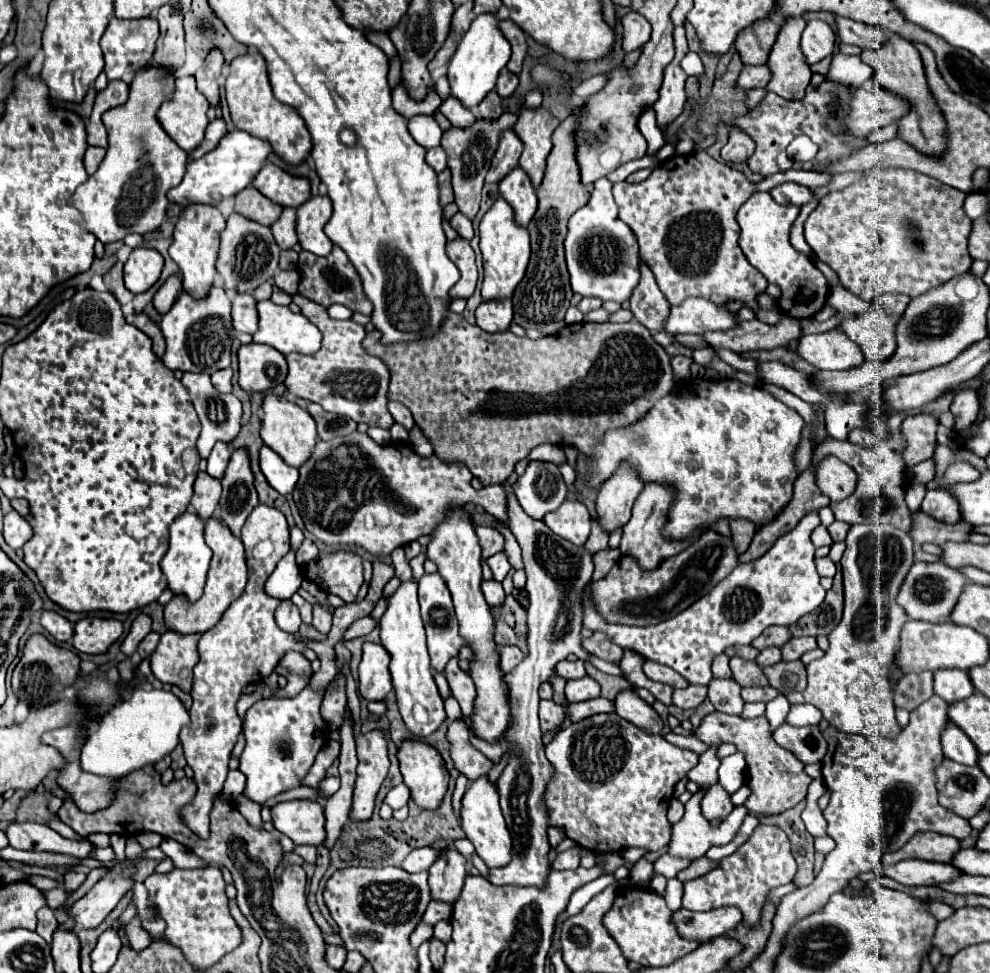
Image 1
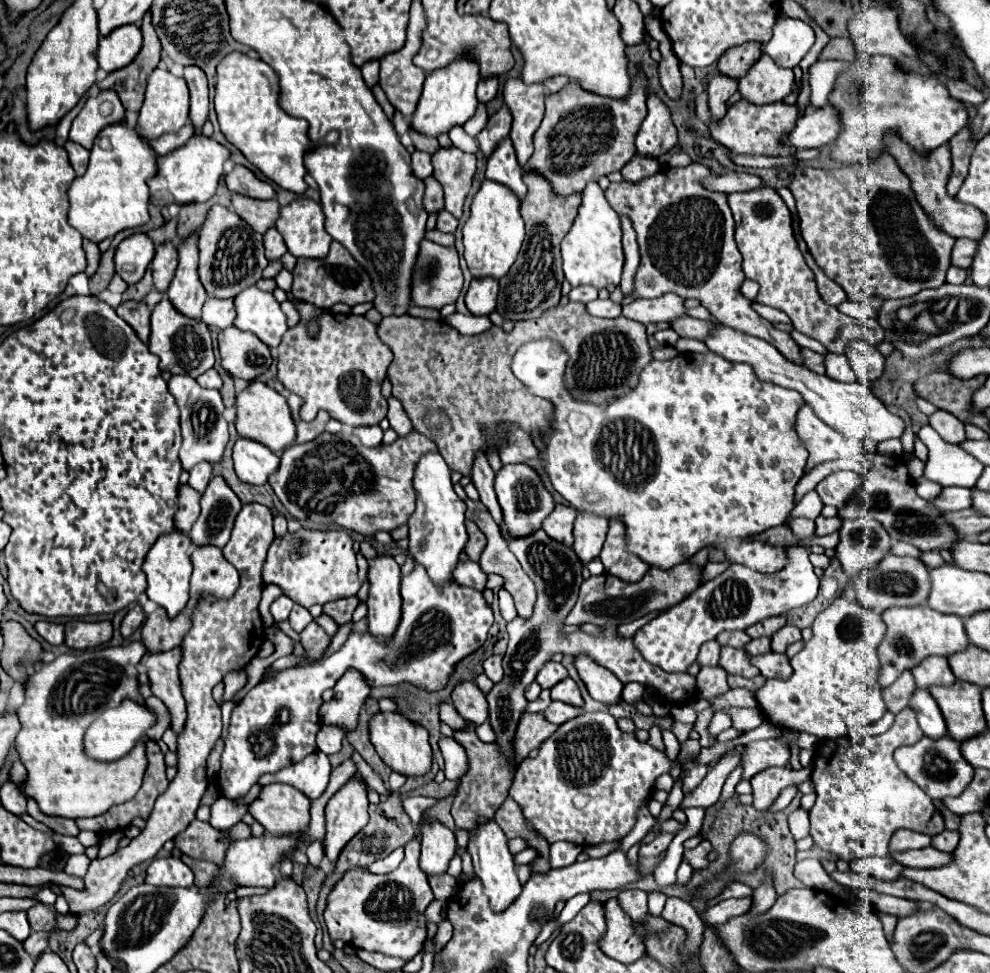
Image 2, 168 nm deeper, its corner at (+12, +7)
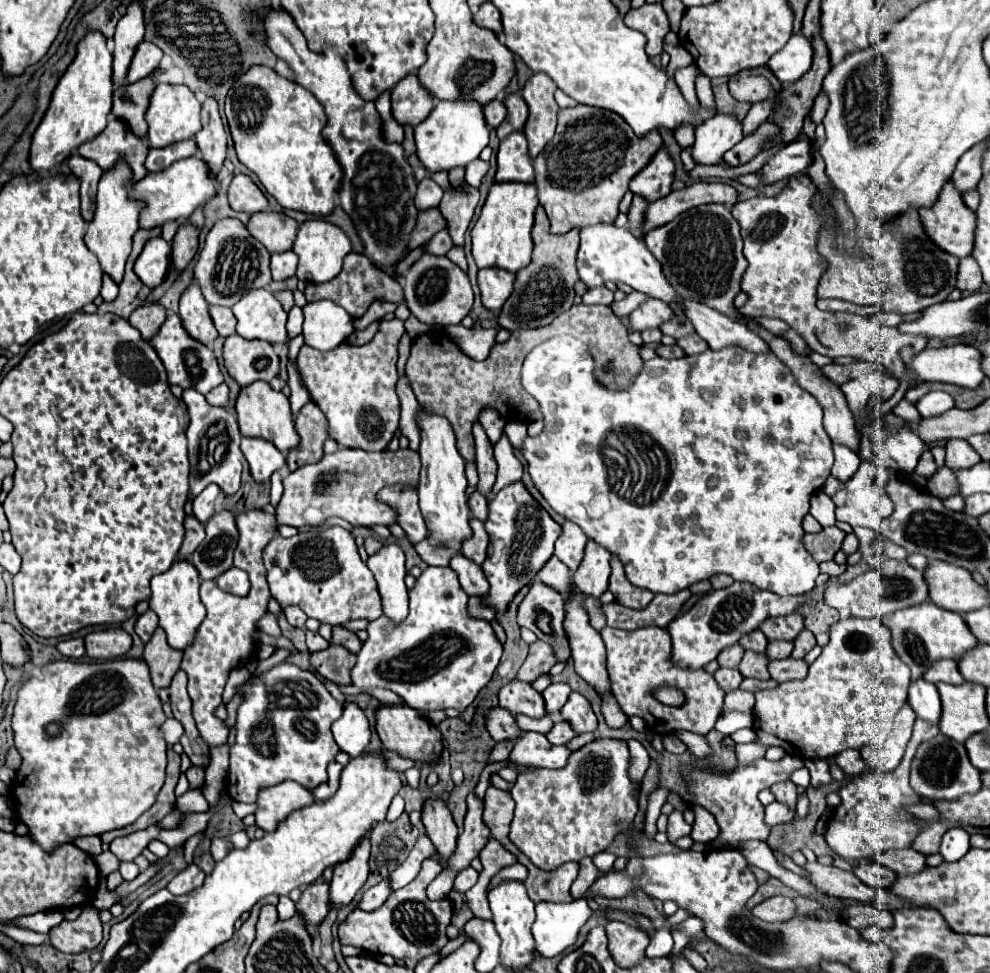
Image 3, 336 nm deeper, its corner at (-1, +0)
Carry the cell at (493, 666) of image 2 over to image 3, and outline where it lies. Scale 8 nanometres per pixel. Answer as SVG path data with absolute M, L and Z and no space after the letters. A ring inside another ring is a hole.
M513 680L501 688L499 706L509 710L513 716L517 716L517 714L525 714L531 718L545 716L543 696L537 690L533 690L531 684L525 684L519 680Z

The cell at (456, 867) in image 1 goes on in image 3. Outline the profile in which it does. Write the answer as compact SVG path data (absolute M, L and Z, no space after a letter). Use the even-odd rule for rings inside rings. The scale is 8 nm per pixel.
M439 798L425 800L423 810L421 810L421 822L425 826L427 836L437 846L439 854L449 858L455 852L459 834L457 834L457 826L453 822L453 816L451 816L447 804Z

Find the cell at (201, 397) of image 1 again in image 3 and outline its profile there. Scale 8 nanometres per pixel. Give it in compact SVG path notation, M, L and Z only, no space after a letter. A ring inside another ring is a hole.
M193 388L183 390L181 400L189 412L189 428L187 428L187 450L189 450L189 494L187 498L193 500L205 486L217 484L225 496L235 494L241 488L241 468L243 468L243 454L239 450L239 426L235 414L227 412L225 408L209 406L205 396Z

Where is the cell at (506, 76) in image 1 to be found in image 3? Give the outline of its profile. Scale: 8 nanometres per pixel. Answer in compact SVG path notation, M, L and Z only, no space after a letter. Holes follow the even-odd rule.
M493 100L493 102L489 102L489 104L483 108L483 114L485 114L487 126L489 126L489 128L497 128L497 126L505 120L507 108L503 106L501 100Z

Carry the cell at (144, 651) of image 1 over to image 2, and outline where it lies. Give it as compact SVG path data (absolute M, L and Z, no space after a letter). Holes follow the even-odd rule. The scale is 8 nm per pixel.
M132 641L116 649L110 647L86 649L80 655L60 655L42 669L32 671L30 677L26 679L26 701L16 711L22 721L22 729L16 737L16 751L20 753L20 759L28 769L26 795L34 797L46 815L60 815L68 819L96 817L106 813L112 805L124 803L138 793L142 785L142 775L146 771L144 743L140 741L128 755L124 755L118 761L100 763L84 755L82 737L102 709L116 707L122 703L122 699L134 699L140 703L144 701L138 693L138 671L136 671L136 665L140 663L144 653L146 647L142 641Z

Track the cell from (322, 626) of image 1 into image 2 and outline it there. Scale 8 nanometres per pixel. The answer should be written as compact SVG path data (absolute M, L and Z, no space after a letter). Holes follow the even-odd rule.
M312 621L312 623L308 625L308 629L304 629L304 631L300 633L300 643L302 643L302 647L306 649L306 657L318 659L318 657L324 653L324 649L328 647L330 637L324 633L324 629L322 629L316 621Z

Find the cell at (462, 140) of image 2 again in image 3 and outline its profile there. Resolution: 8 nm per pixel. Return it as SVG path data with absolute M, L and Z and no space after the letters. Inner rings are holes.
M481 158L473 160L473 162L465 168L465 182L467 182L469 186L473 186L473 188L479 188L481 178L487 174L487 170L489 170L489 164L487 164L487 162L483 162Z

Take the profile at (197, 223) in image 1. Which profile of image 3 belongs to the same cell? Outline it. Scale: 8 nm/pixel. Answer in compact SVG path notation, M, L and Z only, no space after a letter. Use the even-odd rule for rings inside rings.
M193 282L181 296L179 316L181 316L183 328L187 330L187 334L191 334L191 338L195 338L197 342L201 342L205 346L211 346L213 340L217 338L217 330L209 318L207 308L209 308L209 304L201 296L199 286Z

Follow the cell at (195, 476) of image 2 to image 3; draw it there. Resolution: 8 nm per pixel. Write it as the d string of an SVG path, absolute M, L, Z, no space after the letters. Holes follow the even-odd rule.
M207 486L195 500L193 500L193 516L199 518L201 524L205 524L213 514L217 506L217 496L221 494L219 486Z

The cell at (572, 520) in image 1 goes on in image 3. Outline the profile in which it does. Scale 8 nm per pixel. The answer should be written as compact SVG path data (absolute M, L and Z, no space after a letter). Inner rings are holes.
M565 522L563 532L561 532L559 540L555 542L555 556L561 562L565 562L565 566L569 566L569 570L575 572L583 560L585 544L587 544L585 532L579 526L575 526L573 522Z

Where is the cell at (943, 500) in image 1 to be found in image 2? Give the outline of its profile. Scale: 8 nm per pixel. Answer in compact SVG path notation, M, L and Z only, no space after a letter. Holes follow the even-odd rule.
M942 487L940 495L930 499L938 511L962 511L970 507L970 489L964 487Z

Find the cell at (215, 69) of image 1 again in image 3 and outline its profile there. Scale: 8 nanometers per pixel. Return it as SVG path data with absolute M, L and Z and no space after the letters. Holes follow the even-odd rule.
M205 98L201 116L203 116L203 128L195 134L195 142L201 160L211 170L211 178L215 178L223 168L223 160L227 154L227 136L221 124L217 102L213 98Z

